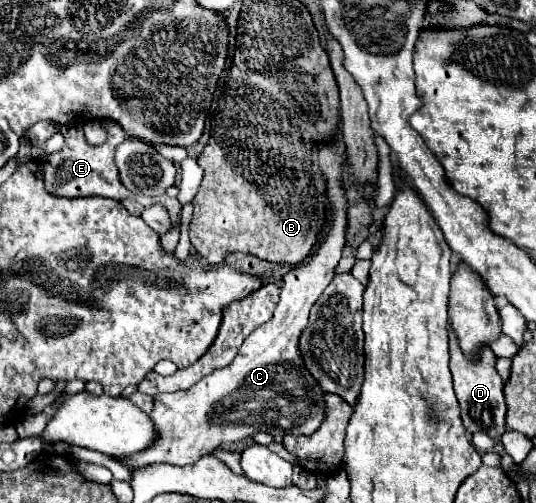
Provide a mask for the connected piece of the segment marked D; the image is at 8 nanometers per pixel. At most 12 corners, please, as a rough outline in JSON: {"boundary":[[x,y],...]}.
{"boundary":[[449,332],[453,388],[469,434],[507,432],[497,356],[465,360]]}

